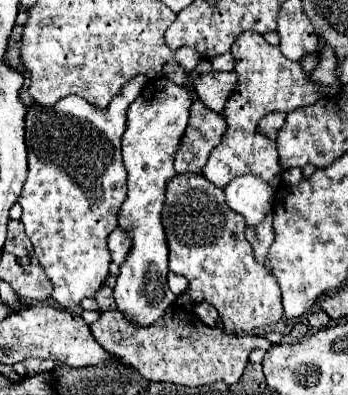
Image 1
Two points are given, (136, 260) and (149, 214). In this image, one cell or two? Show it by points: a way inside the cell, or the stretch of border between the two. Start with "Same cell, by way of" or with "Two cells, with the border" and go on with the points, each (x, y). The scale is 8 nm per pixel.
Same cell, by way of (151, 237)

